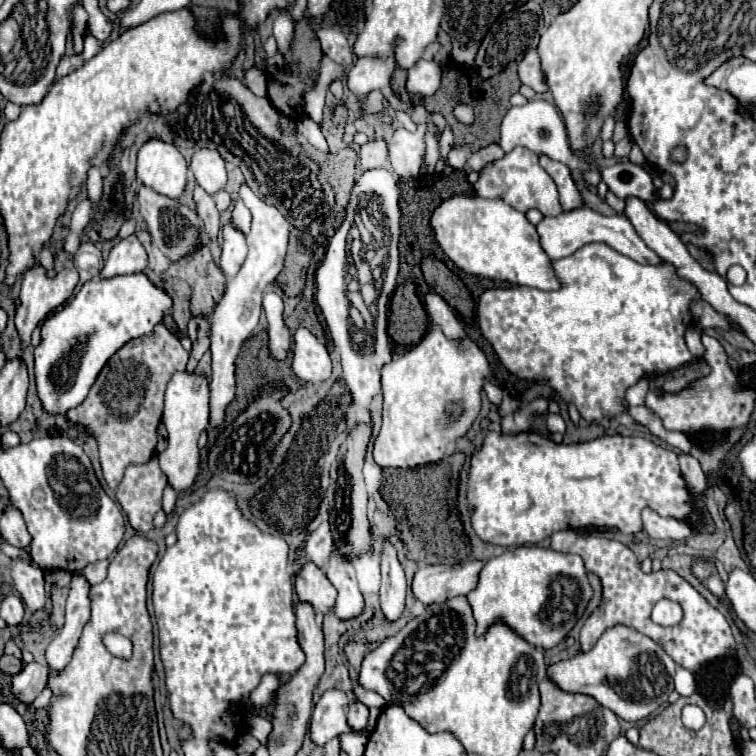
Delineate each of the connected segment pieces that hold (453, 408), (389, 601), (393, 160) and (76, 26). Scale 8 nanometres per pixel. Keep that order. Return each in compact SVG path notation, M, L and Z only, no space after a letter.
M430 324L424 338L410 348L406 354L396 356L382 368L382 394L384 394L384 412L382 428L374 444L374 460L382 468L414 468L422 464L440 462L454 450L458 438L462 438L482 406L482 388L490 376L490 366L486 354L470 338L452 340L440 332L438 324Z
M390 540L382 542L380 550L380 570L382 570L382 582L380 582L380 608L388 622L396 622L404 612L404 600L406 600L406 576L404 568L398 562L396 548Z
M398 128L388 142L388 156L394 172L400 178L416 178L424 158L424 134L408 132L406 128Z
M74 4L72 8L72 16L70 16L72 24L72 44L74 44L74 54L80 54L82 52L82 42L84 42L84 34L86 34L86 28L88 28L88 14L86 10L82 8L82 4Z

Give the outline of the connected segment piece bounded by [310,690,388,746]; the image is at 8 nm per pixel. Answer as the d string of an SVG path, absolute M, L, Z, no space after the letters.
M326 690L320 696L320 700L314 704L314 714L312 714L312 722L310 722L310 738L314 744L322 746L340 734L350 731L356 733L347 723L348 706L352 702L364 702L368 708L372 708L372 706L384 708L388 704L380 694L376 694L372 690L364 690L362 694Z

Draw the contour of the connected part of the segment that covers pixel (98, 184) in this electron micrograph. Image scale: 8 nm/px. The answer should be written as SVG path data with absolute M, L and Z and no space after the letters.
M91 167L88 171L86 190L91 200L98 202L103 194L103 178L98 168Z

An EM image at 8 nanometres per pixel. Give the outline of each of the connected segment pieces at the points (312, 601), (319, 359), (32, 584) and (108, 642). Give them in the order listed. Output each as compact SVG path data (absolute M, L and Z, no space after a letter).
M308 562L296 576L296 594L298 600L308 602L320 618L334 610L336 588L330 584L326 574L312 562Z
M308 328L294 332L294 374L304 382L324 382L330 378L332 364L324 344Z
M14 558L10 562L10 574L12 574L12 580L14 580L14 586L18 590L18 594L22 596L24 604L36 612L38 608L44 606L44 598L46 598L46 592L44 592L44 572L22 560L22 558Z
M108 632L102 636L102 642L106 646L106 650L118 658L124 658L128 660L132 656L132 642L122 636L122 634L116 634L116 632Z

